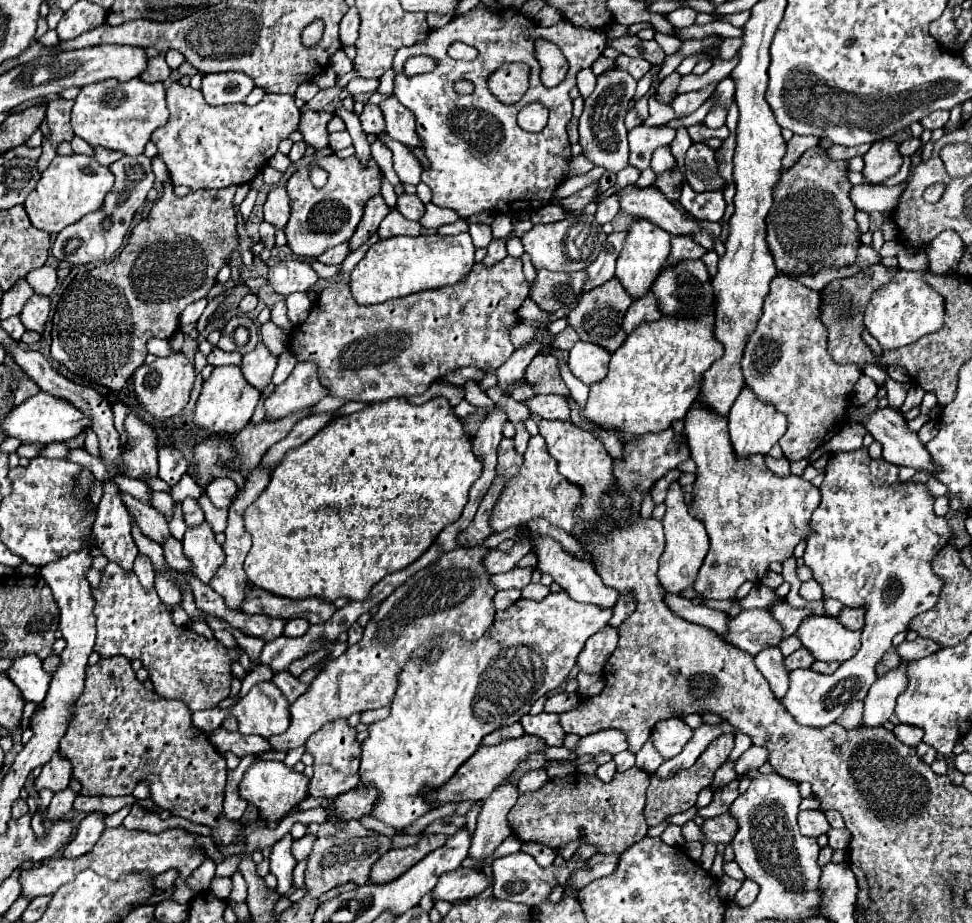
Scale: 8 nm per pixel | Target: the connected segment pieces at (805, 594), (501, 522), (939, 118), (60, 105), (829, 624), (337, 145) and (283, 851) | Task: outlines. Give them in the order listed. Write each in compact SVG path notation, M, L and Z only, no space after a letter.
M810 579L810 581L802 583L800 597L806 599L806 601L820 601L822 599L822 589L820 589L820 585L814 579Z
M536 435L536 437L530 437L528 441L520 475L512 479L506 491L500 495L490 517L490 527L494 529L494 533L502 533L504 529L510 529L510 527L526 529L530 521L544 517L556 527L562 527L566 533L570 533L570 527L574 527L574 507L578 507L578 499L582 499L582 491L578 491L578 487L562 479L562 475L556 469L554 459L546 451L544 439Z
M934 111L934 113L926 115L926 119L922 119L920 123L922 123L924 129L934 131L938 127L944 127L948 123L948 119L950 119L950 111Z
M54 99L48 103L46 121L48 121L48 137L42 141L42 157L40 157L40 171L44 171L56 155L56 147L62 141L72 141L74 131L70 127L70 107L72 101Z
M814 615L802 623L796 635L818 661L844 663L860 649L860 631L846 629L834 617Z
M348 131L342 133L332 133L330 135L330 149L346 149L352 145L352 139L348 135Z
M288 833L272 847L270 855L270 873L278 877L278 891L282 895L292 887L292 871L296 865L290 847L292 847L292 835Z

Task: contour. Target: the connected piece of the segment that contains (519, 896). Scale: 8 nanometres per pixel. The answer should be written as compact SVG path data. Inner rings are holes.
M518 851L514 855L496 859L492 863L492 879L494 879L492 889L494 889L494 897L504 899L504 901L512 901L512 903L522 903L522 905L528 905L528 907L538 907L538 905L542 905L548 899L548 895L552 893L552 887L556 887L556 885L560 885L564 889L564 895L576 897L578 889L574 889L570 885L570 877L578 869L590 869L588 859L568 859L560 867L550 865L550 867L542 869L530 855Z

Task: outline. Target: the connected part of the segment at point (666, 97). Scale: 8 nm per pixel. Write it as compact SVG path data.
M672 73L672 75L668 75L662 83L660 83L660 87L658 87L658 101L662 101L662 103L666 103L666 105L670 105L672 101L674 101L674 91L676 91L676 85L678 85L678 81L680 81L680 75L678 73Z

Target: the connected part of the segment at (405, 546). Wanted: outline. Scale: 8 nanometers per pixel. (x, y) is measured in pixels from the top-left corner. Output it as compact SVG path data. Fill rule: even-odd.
M444 397L432 399L424 405L410 405L404 399L388 399L384 403L368 405L360 413L338 417L326 429L316 433L310 441L302 443L296 449L290 449L284 455L284 459L274 467L270 485L244 511L244 527L252 535L252 541L254 541L250 553L244 561L244 571L256 587L270 591L278 597L296 597L296 599L322 597L328 601L338 599L338 597L346 597L350 601L364 601L366 595L370 593L370 589L384 575L402 571L408 565L412 565L434 543L438 533L446 525L454 523L460 517L464 505L468 503L468 491L474 485L474 481L480 477L480 467L482 467L482 463L478 463L476 455L472 453L472 441L466 439L466 435L462 435L462 423L452 413L450 403Z

